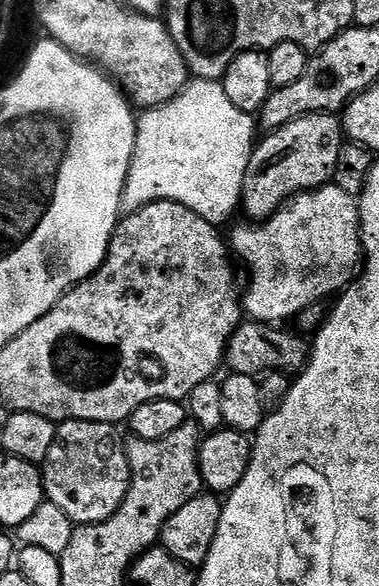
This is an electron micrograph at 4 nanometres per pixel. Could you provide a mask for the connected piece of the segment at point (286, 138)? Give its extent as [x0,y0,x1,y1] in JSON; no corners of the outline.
[241,114,343,222]

